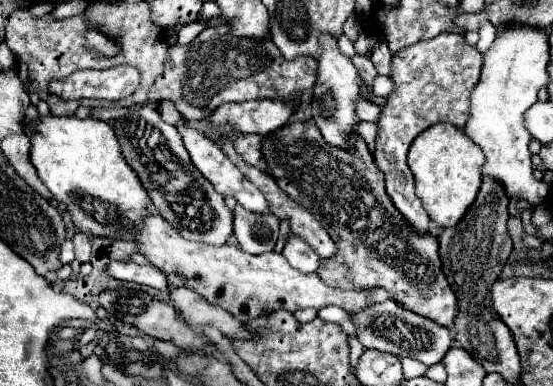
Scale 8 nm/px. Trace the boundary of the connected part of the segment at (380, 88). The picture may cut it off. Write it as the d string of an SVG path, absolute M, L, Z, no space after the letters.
M376 76L372 82L372 92L374 96L380 96L380 98L388 96L392 92L392 80L388 76Z

